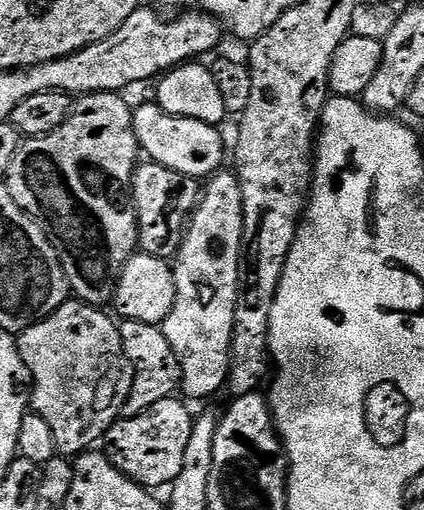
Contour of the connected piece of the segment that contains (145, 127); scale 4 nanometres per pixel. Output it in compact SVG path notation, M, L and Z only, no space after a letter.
M157 104L151 106L134 107L135 135L142 151L147 154L152 163L164 166L166 170L187 178L210 179L220 173L223 162L223 153L227 146L223 143L222 129L219 126L210 126L201 120L188 118L174 118Z

